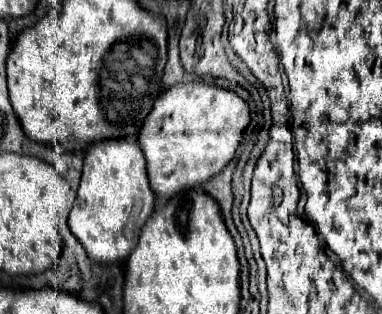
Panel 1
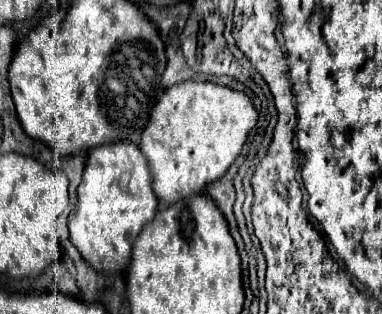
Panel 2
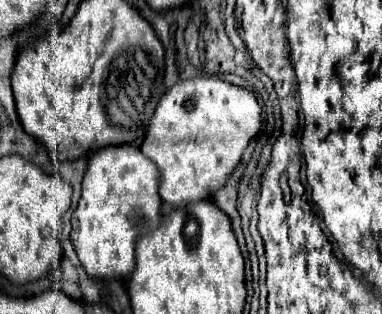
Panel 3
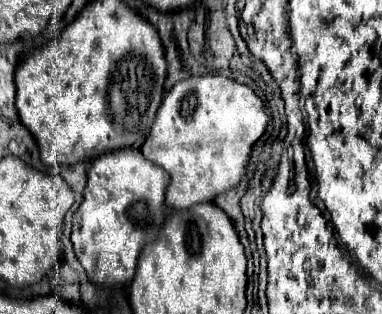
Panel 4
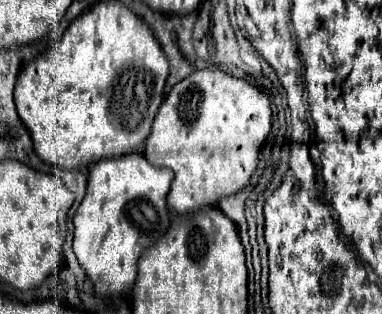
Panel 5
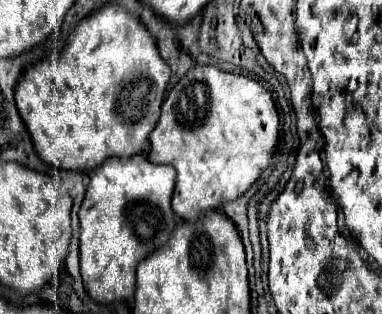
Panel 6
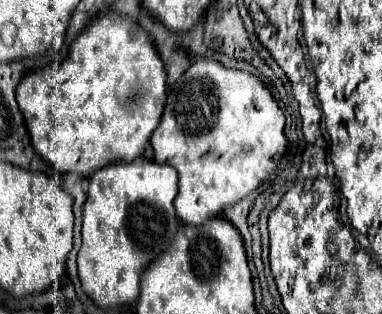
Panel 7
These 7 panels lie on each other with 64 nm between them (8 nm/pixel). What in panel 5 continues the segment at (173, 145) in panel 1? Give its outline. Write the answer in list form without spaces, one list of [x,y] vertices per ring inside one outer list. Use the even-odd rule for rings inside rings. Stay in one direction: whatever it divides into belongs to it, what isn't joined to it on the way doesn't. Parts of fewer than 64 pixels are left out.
[[[218,68],[196,70],[178,82],[162,102],[152,132],[146,140],[144,156],[154,166],[164,166],[174,172],[174,182],[168,192],[168,208],[176,212],[192,212],[204,206],[216,206],[220,198],[242,190],[258,164],[258,152],[272,130],[272,108],[268,98],[246,80],[238,80]]]

